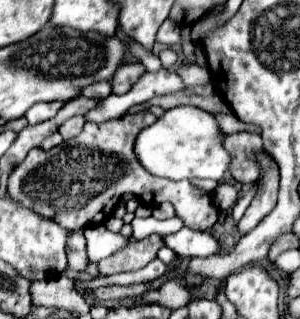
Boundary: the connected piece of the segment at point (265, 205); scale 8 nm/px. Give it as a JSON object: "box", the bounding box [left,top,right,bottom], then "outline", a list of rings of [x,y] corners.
{"box":[238,152,278,234],"outline":[[[258,152],[258,164],[262,164],[262,176],[258,178],[258,194],[238,222],[240,234],[248,234],[254,224],[258,224],[274,208],[278,196],[278,164],[268,152]]]}

